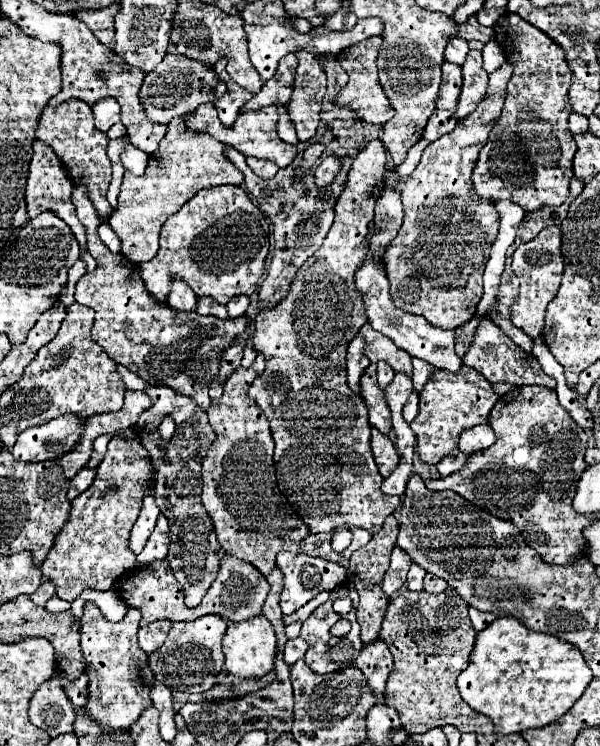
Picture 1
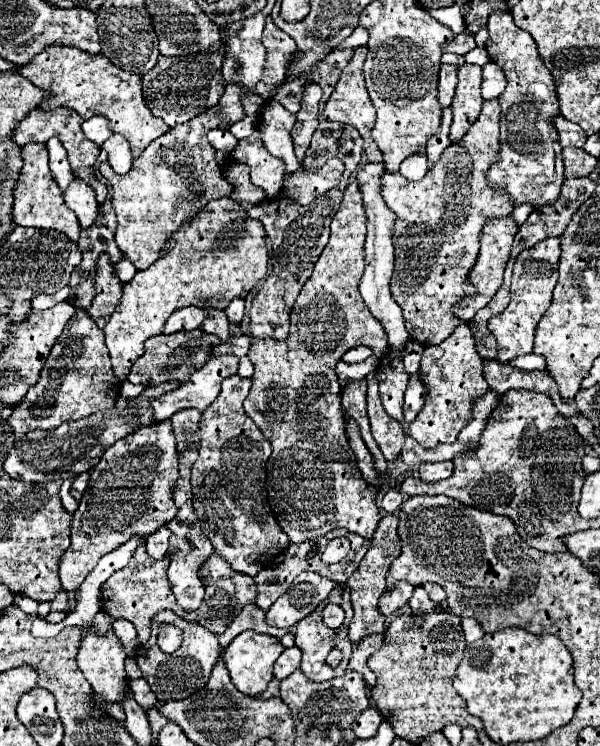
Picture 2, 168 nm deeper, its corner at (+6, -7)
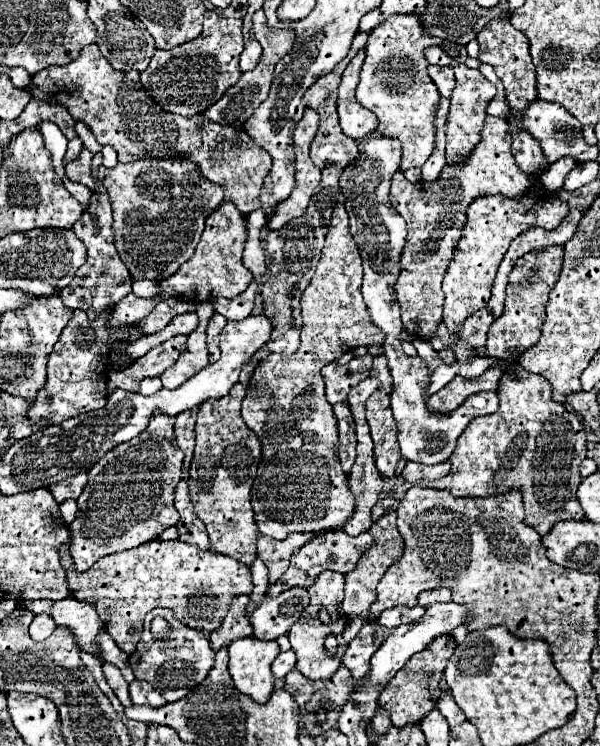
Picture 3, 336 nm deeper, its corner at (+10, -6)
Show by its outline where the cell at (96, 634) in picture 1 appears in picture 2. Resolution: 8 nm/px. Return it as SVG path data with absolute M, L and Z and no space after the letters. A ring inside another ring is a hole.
M96 613L94 617L94 627L88 635L84 635L82 639L82 647L78 651L78 665L80 671L84 673L84 677L88 679L88 683L92 685L92 689L96 693L100 693L104 697L104 701L112 703L112 701L122 701L124 693L128 691L128 679L124 675L124 647L120 645L118 637L112 631L112 619L106 617L106 613Z

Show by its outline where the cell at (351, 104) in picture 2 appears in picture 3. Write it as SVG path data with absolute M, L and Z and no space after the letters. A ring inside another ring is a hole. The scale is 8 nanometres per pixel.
M360 50L352 58L352 62L344 70L342 80L340 80L340 86L338 86L338 106L336 106L336 110L338 110L340 126L342 126L344 134L350 136L350 138L354 138L354 140L366 138L378 126L376 114L370 112L368 108L364 108L354 98L354 88L358 84L362 62L364 62L364 50Z

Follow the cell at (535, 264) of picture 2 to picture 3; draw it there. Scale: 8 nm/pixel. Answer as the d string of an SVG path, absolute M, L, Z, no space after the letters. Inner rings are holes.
M548 246L542 250L532 250L526 252L524 256L520 256L510 272L510 280L508 280L508 288L506 288L506 306L500 318L496 318L490 324L488 330L488 342L486 342L486 354L492 358L500 358L500 360L518 360L520 354L528 348L534 346L540 338L540 326L544 322L544 308L548 302L548 294L554 288L558 276L560 276L560 268L562 268L562 246Z

